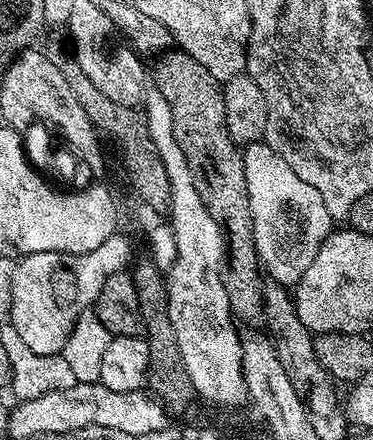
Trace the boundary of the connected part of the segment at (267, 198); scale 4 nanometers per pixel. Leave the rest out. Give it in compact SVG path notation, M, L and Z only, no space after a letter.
M265 142L246 145L242 154L253 238L262 271L272 281L294 286L305 274L316 248L331 235L331 215L325 210L325 202L321 202L321 194L309 182L297 178L289 162Z

